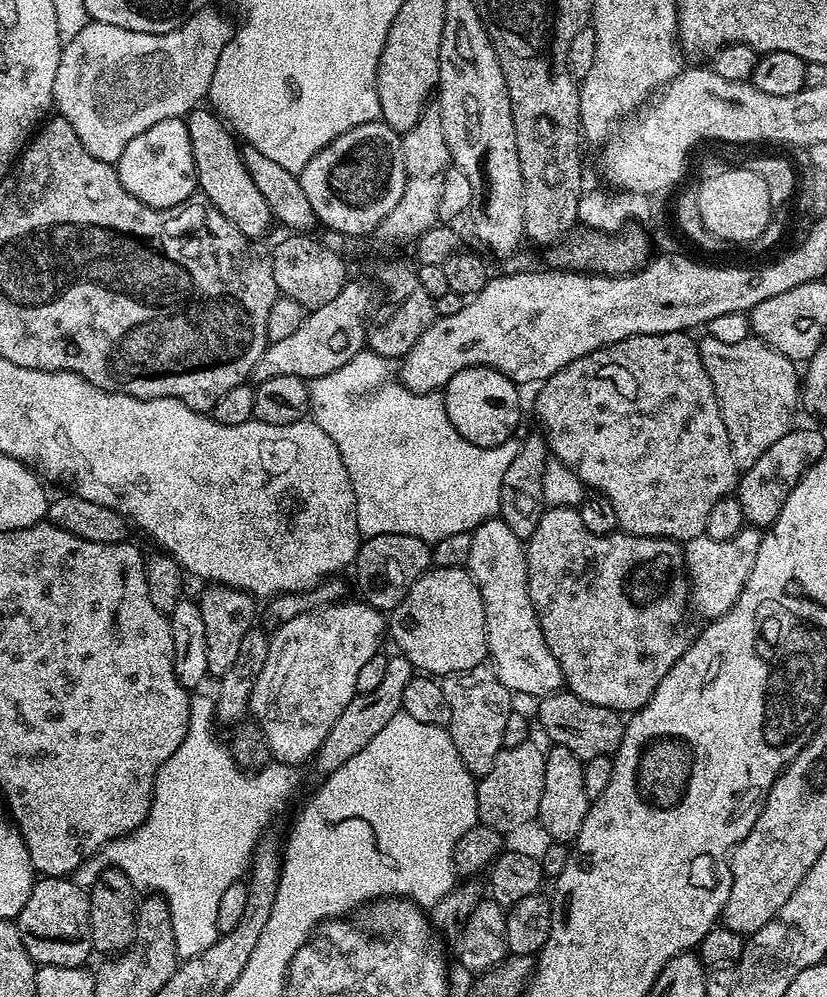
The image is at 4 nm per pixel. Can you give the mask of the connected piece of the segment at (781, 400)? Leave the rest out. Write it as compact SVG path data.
M705 335L703 339L699 341L702 366L706 366L706 374L710 374L710 382L722 410L722 422L726 422L726 434L730 434L734 462L737 469L745 470L753 466L778 438L782 438L793 427L792 419L801 403L802 380L798 370L796 374L797 365L794 361L759 338L749 338L737 343L720 342L709 335Z

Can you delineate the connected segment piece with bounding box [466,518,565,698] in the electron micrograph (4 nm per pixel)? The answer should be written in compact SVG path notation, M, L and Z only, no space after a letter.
M493 518L482 522L478 527L473 528L470 538L470 554L466 567L468 573L474 578L474 582L478 586L478 590L482 594L482 606L486 610L486 638L488 639L488 655L491 663L496 670L497 678L502 682L502 686L506 686L509 692L524 696L536 696L535 698L543 698L551 694L551 692L559 692L565 687L564 675L562 674L562 666L558 666L558 662L554 658L554 654L550 654L550 646L546 646L546 638L542 638L542 626L538 626L538 618L534 614L534 606L530 602L530 590L528 589L528 554L526 551L525 541L518 538L518 534L514 534L514 530L510 530L510 526L506 526L506 522L499 518Z

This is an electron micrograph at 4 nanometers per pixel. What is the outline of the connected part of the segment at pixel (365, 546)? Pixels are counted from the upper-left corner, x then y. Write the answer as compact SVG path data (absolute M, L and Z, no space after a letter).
M410 534L367 537L360 545L354 565L356 584L361 592L359 595L363 603L377 608L379 612L391 613L393 608L400 605L402 598L406 598L410 586L414 586L414 582L418 582L418 578L422 578L422 574L431 567L432 549L427 540L419 540Z

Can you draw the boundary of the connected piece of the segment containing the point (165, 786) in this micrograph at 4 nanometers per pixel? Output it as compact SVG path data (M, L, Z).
M211 695L190 699L190 726L182 746L162 762L152 791L152 805L144 824L126 836L112 840L101 848L98 860L115 871L126 874L141 893L163 896L170 910L170 922L174 928L174 946L180 958L197 956L210 947L216 939L218 900L229 886L245 879L252 866L252 853L265 835L264 827L275 812L284 808L284 803L296 788L297 769L291 764L269 762L263 768L249 774L232 757L231 747L216 740L216 701Z

